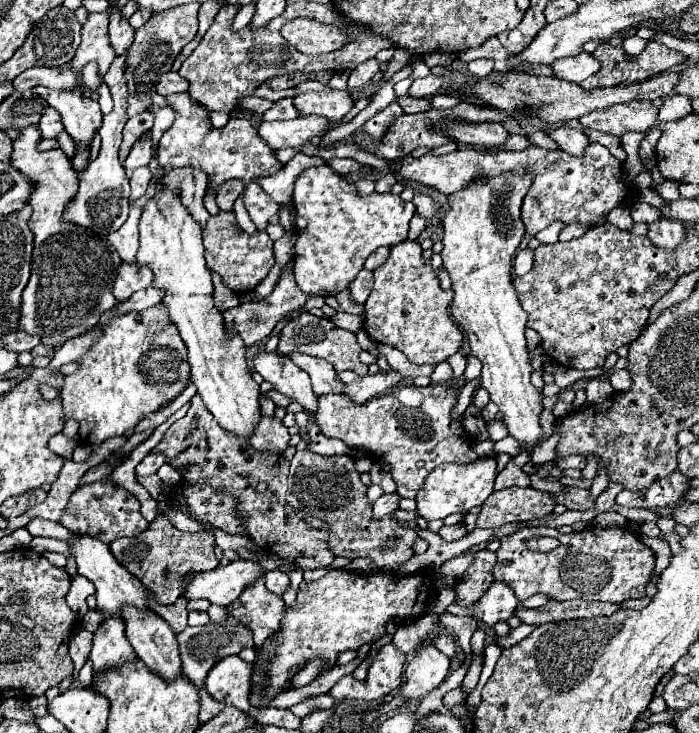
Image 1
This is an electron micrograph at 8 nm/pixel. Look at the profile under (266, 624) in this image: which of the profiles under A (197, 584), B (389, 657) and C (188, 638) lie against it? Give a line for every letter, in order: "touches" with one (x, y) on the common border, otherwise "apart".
A: touches (244, 589)
B: apart
C: touches (243, 626)

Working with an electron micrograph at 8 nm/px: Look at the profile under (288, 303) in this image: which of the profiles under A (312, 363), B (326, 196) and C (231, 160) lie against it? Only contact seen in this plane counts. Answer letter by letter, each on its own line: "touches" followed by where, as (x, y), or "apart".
A: apart
B: touches (297, 282)
C: apart

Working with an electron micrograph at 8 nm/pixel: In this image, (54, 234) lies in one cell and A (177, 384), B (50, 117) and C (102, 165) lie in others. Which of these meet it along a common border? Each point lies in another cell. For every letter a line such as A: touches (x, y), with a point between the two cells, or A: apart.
A: touches (101, 316)
B: touches (40, 130)
C: touches (75, 224)

